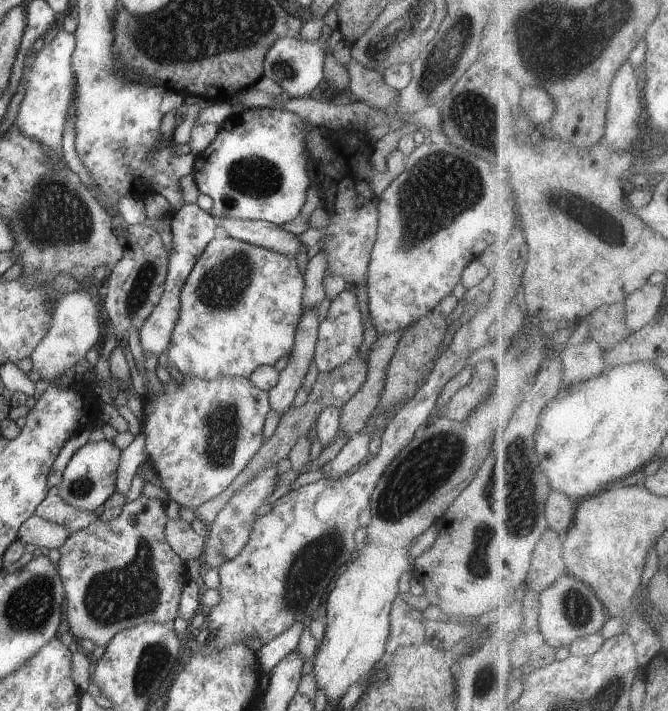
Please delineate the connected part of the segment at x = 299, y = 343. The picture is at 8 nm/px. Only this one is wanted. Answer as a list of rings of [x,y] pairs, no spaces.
[[[318,305],[303,309],[296,330],[295,344],[288,356],[288,365],[279,372],[278,384],[267,392],[271,410],[281,416],[290,410],[296,392],[303,386],[304,378],[314,360],[320,326],[318,316]]]

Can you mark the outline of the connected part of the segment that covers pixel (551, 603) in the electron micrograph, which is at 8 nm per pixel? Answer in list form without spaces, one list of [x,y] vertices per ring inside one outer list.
[[[570,573],[562,574],[554,586],[541,594],[541,604],[541,632],[556,650],[564,646],[571,648],[578,638],[601,633],[611,617],[596,590]]]

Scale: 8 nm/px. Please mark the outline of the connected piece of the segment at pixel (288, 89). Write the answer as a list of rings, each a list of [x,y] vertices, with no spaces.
[[[336,29],[332,32],[332,36],[324,42],[320,40],[308,41],[298,38],[280,38],[272,44],[272,48],[268,50],[264,60],[263,76],[278,83],[283,90],[283,96],[289,98],[304,98],[310,94],[322,82],[324,61],[326,54],[331,53],[334,46],[338,44],[338,40],[343,40],[340,32]]]

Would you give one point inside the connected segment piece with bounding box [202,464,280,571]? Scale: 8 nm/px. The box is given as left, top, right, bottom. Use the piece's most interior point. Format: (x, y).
(229, 533)

